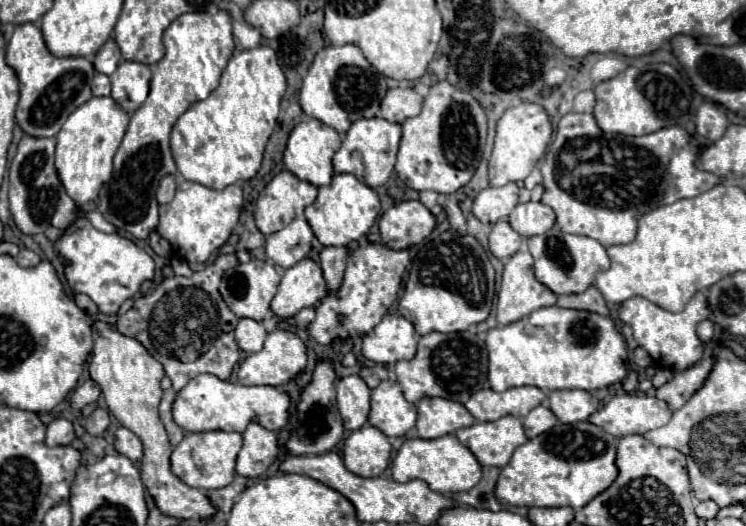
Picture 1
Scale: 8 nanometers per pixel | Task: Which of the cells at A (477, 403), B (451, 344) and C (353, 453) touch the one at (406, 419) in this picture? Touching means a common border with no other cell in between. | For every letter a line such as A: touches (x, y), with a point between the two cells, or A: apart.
A: apart
B: touches (402, 392)
C: touches (379, 429)

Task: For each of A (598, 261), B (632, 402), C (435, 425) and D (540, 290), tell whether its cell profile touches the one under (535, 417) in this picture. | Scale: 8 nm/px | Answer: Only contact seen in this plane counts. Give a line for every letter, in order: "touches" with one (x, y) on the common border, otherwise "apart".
A: apart
B: apart
C: apart
D: apart

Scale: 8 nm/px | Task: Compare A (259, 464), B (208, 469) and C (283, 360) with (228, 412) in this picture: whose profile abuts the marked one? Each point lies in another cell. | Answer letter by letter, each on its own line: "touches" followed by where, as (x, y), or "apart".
A: touches (261, 426)
B: touches (214, 429)
C: touches (256, 385)

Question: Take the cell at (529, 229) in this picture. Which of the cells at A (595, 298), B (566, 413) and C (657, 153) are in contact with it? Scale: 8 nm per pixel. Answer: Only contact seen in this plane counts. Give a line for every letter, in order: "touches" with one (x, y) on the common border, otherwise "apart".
A: apart
B: apart
C: touches (549, 206)

